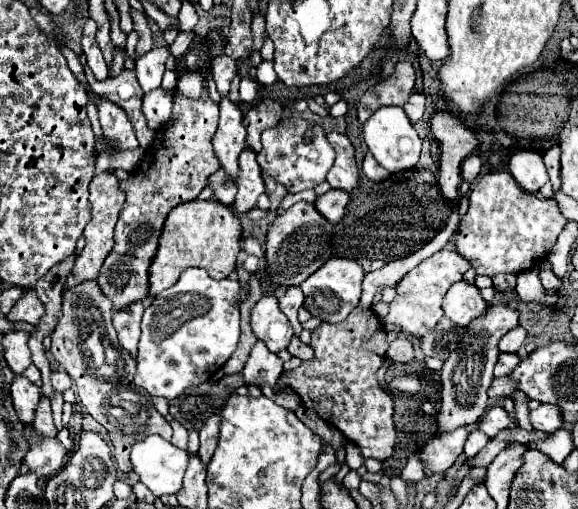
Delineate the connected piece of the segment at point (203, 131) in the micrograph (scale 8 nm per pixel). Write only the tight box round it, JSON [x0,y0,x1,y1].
[98,68,218,310]

